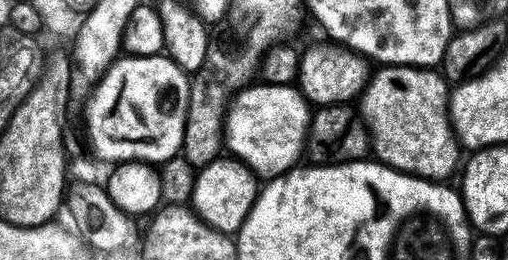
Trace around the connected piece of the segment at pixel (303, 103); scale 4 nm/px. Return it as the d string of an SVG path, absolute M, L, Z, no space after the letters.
M268 83L258 85L242 94L238 102L233 102L228 113L228 149L234 153L237 160L247 164L255 174L267 173L267 178L281 177L293 170L299 164L302 152L308 149L308 138L312 133L312 109L311 102L303 96L297 88L289 84Z

